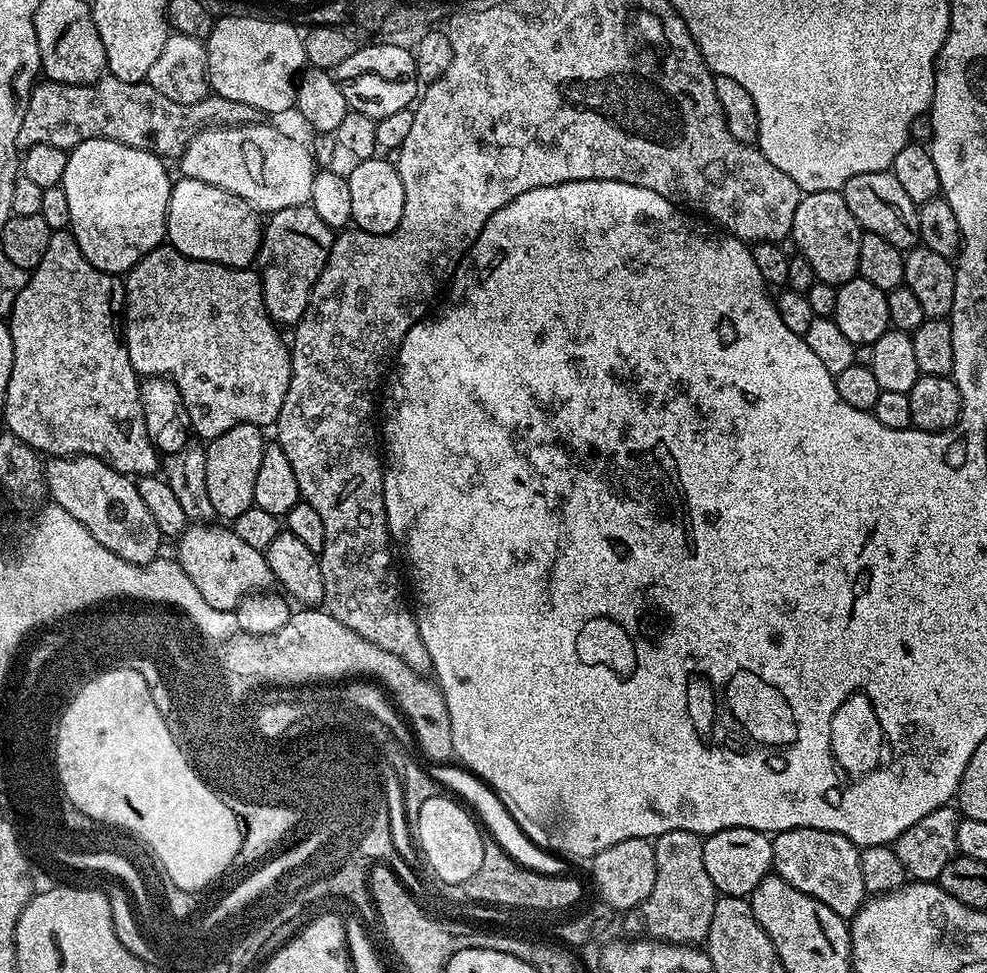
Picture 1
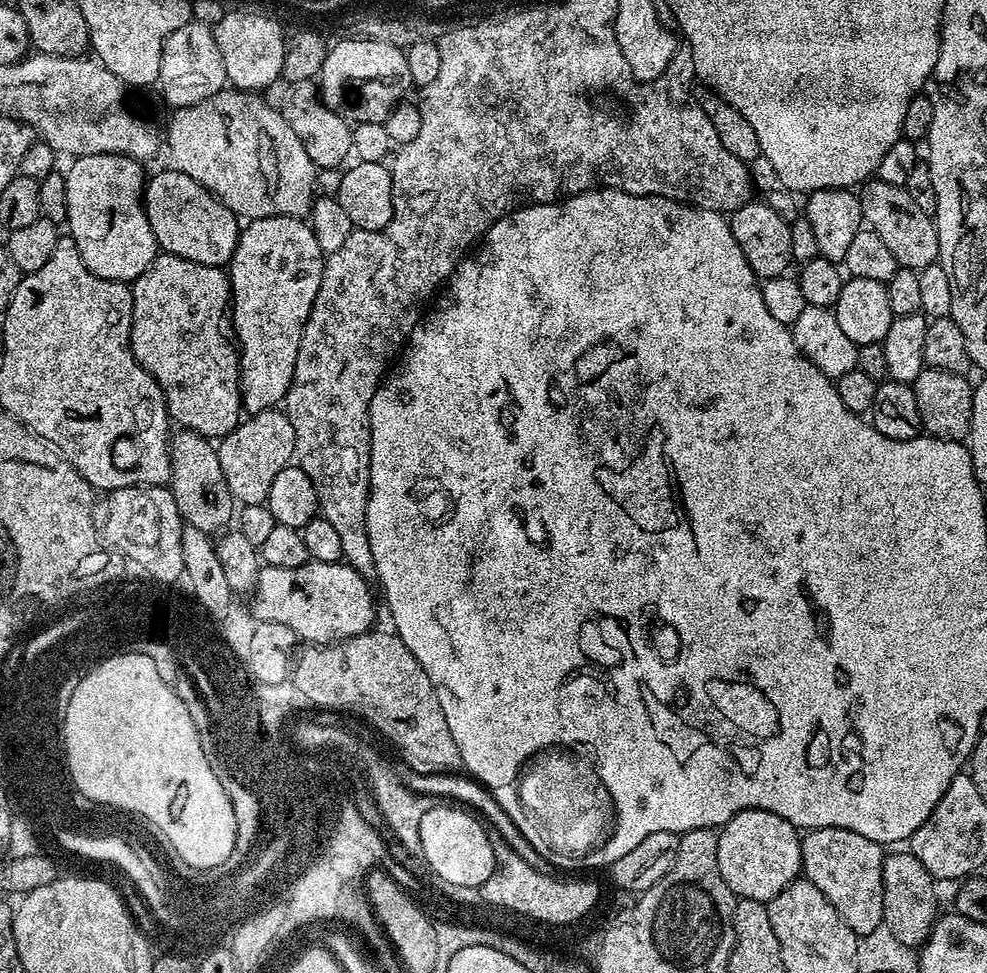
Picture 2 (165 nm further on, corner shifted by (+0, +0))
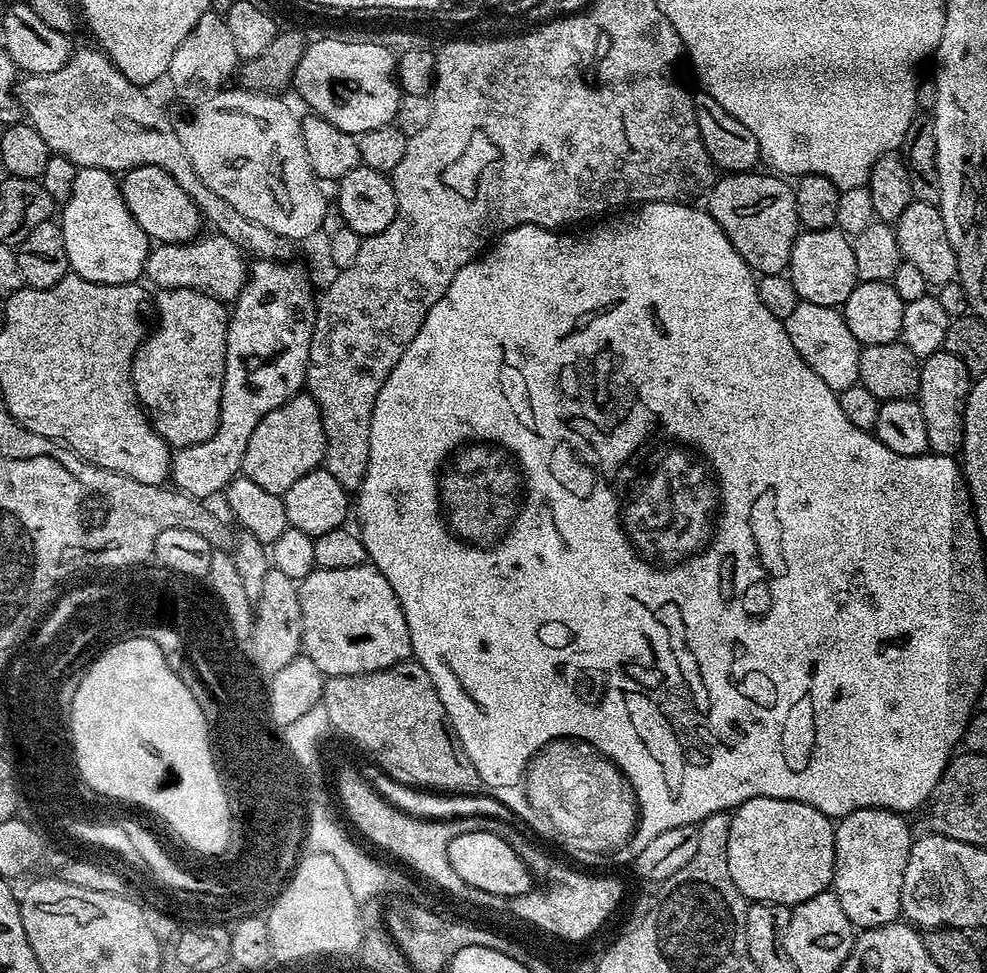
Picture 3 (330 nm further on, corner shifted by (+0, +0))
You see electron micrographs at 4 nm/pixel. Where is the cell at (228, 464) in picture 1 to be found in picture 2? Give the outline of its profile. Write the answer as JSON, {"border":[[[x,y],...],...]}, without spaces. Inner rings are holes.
{"border":[[[283,410],[253,412],[241,419],[229,436],[219,441],[216,453],[218,462],[222,462],[222,474],[226,478],[226,486],[230,486],[233,501],[240,506],[267,504],[274,478],[293,463],[296,454],[294,426]]]}

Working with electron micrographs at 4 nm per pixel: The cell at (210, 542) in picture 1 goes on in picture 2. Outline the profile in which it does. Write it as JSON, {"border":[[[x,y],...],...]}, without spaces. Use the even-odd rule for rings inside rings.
{"border":[[[309,559],[307,564],[287,568],[286,566],[264,566],[260,570],[258,587],[251,597],[251,615],[257,621],[269,620],[282,622],[282,626],[290,626],[294,634],[305,645],[336,644],[340,640],[354,638],[358,634],[369,631],[376,620],[376,600],[372,597],[369,581],[361,572],[354,571],[346,563],[331,564]]]}

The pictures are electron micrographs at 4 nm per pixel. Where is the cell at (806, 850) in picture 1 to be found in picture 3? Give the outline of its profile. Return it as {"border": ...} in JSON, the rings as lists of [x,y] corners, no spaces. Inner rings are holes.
{"border":[[[863,808],[839,817],[834,827],[834,872],[832,874],[831,891],[835,892],[838,902],[842,902],[842,910],[846,918],[850,918],[853,929],[877,928],[897,923],[901,919],[900,895],[902,894],[902,878],[906,874],[906,862],[910,858],[910,850],[914,833],[908,829],[903,815],[885,808]]]}

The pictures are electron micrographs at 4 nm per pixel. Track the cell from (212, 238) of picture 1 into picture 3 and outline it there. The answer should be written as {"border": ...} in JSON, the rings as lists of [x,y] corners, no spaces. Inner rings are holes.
{"border":[[[158,166],[131,168],[129,172],[123,173],[119,185],[130,214],[134,214],[138,226],[142,226],[142,230],[153,241],[185,244],[187,240],[194,240],[201,235],[200,208],[190,198],[190,194],[186,194],[186,190],[182,190],[182,186],[178,186],[178,182],[174,182],[174,178],[166,174],[166,170]]]}

